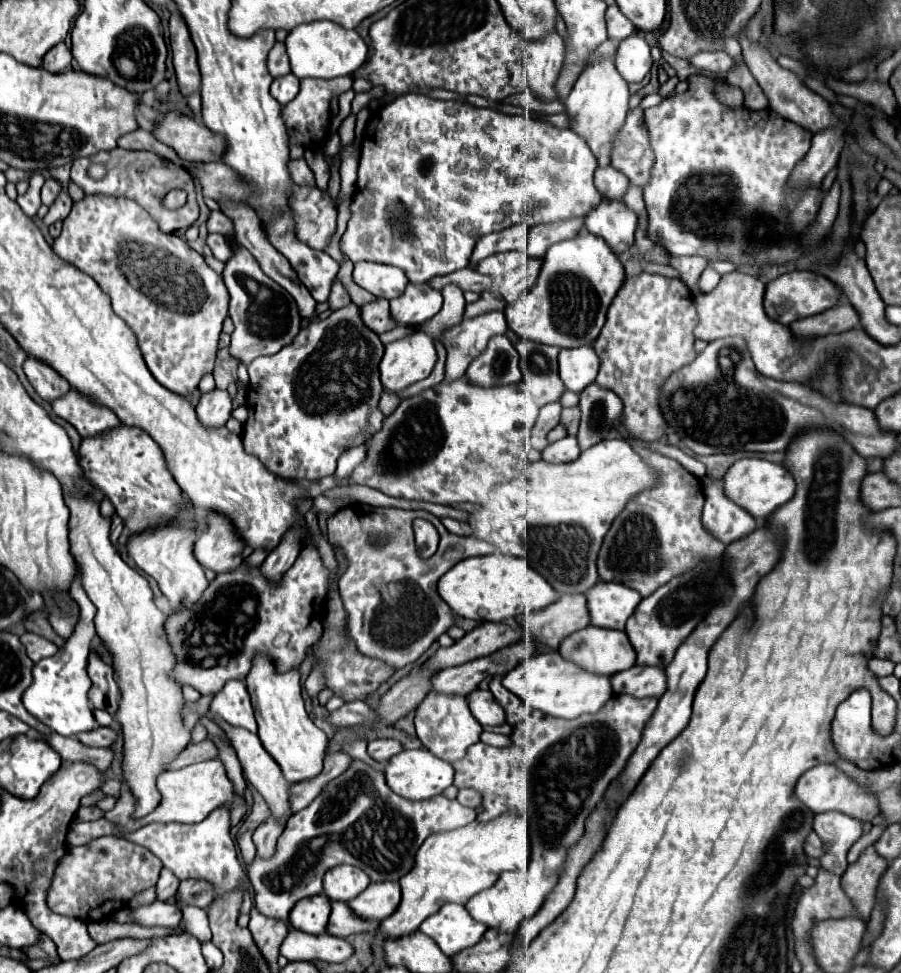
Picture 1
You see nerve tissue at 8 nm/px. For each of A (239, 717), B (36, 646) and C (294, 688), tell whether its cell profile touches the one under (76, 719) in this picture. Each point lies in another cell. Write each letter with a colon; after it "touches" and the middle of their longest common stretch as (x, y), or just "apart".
A: apart
B: touches (49, 656)
C: apart

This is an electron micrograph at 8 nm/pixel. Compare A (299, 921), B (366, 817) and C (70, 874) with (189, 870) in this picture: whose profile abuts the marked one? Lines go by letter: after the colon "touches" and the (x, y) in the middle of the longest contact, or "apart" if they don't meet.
A: apart
B: touches (249, 879)
C: touches (146, 848)

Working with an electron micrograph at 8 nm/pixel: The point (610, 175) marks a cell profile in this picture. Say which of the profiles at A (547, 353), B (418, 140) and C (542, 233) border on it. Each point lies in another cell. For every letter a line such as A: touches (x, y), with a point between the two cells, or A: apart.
A: apart
B: touches (594, 184)
C: apart

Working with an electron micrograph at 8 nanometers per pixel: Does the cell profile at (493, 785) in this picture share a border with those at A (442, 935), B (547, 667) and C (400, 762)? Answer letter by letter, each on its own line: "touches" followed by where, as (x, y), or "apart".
A: touches (474, 917)
B: touches (581, 714)
C: touches (453, 773)

